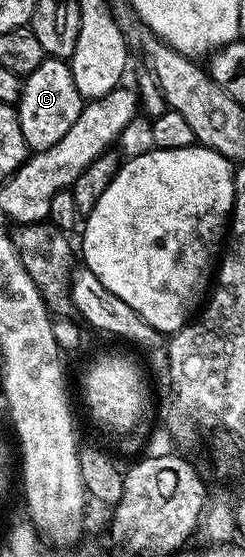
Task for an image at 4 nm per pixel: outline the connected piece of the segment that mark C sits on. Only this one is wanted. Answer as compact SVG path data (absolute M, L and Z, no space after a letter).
M47 57L40 63L40 67L36 67L36 71L25 74L22 94L16 108L27 150L47 149L60 143L60 139L64 139L64 134L68 132L68 127L72 127L72 123L76 123L76 119L82 114L83 104L83 97L76 89L73 73L65 60Z

